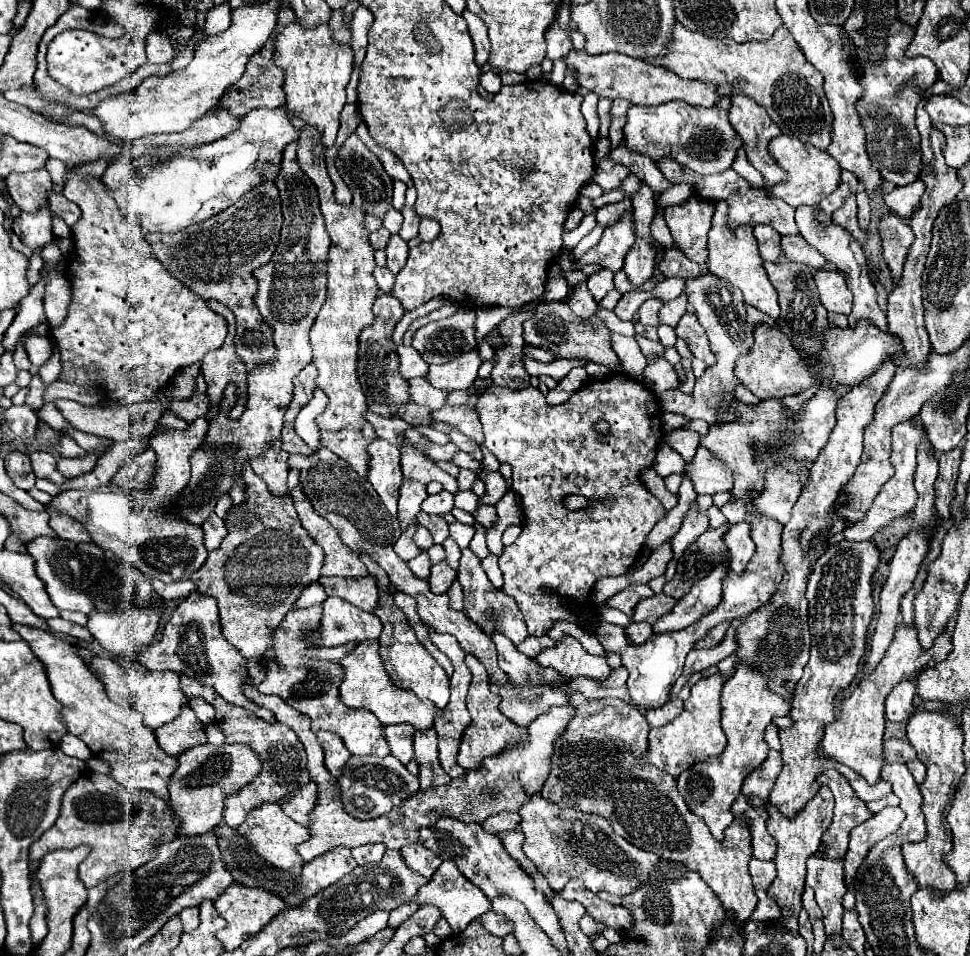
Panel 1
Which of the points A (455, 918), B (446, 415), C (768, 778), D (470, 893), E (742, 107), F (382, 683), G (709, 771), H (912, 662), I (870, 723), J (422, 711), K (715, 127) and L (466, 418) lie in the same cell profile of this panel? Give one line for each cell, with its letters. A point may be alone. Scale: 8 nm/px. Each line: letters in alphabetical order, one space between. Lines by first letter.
A D
B L
C
E
F J
G
H I
K

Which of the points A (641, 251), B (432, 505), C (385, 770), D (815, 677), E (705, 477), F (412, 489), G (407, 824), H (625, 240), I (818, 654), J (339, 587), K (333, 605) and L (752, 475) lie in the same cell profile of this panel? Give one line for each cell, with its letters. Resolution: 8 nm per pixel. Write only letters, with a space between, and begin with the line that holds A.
A
B
C
D I
E
F
G
H
J
K
L

